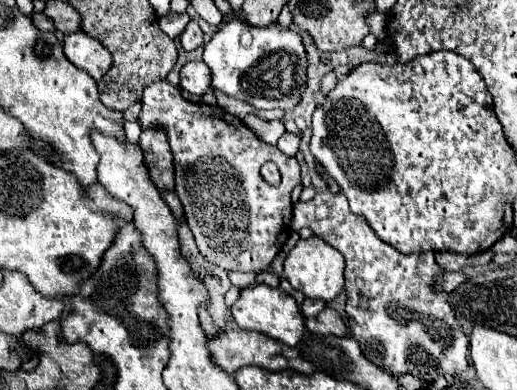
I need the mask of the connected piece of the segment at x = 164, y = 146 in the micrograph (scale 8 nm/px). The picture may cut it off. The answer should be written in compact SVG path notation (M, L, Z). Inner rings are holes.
M143 129L141 141L139 141L143 155L145 155L145 165L149 169L149 175L153 183L159 189L173 189L173 157L167 141L167 133L163 129Z

